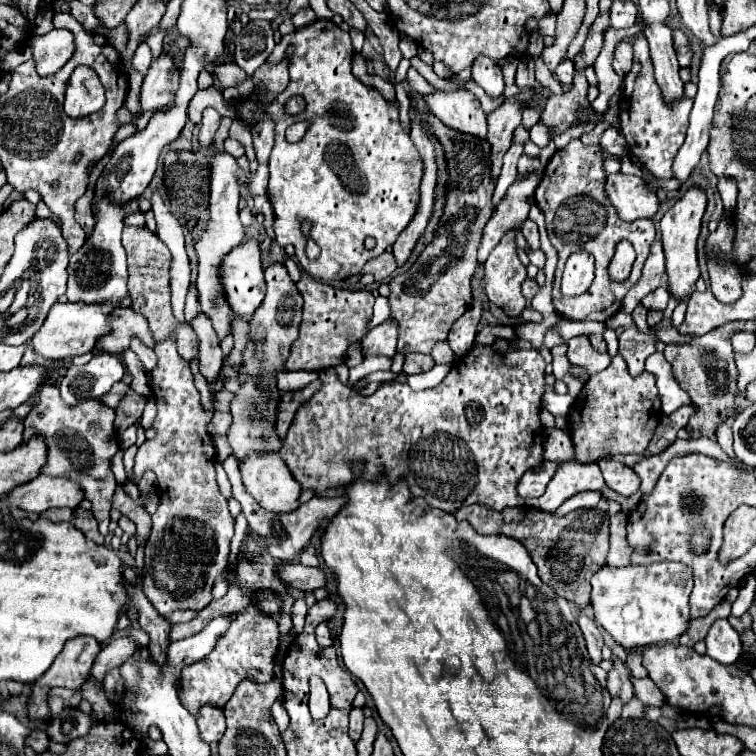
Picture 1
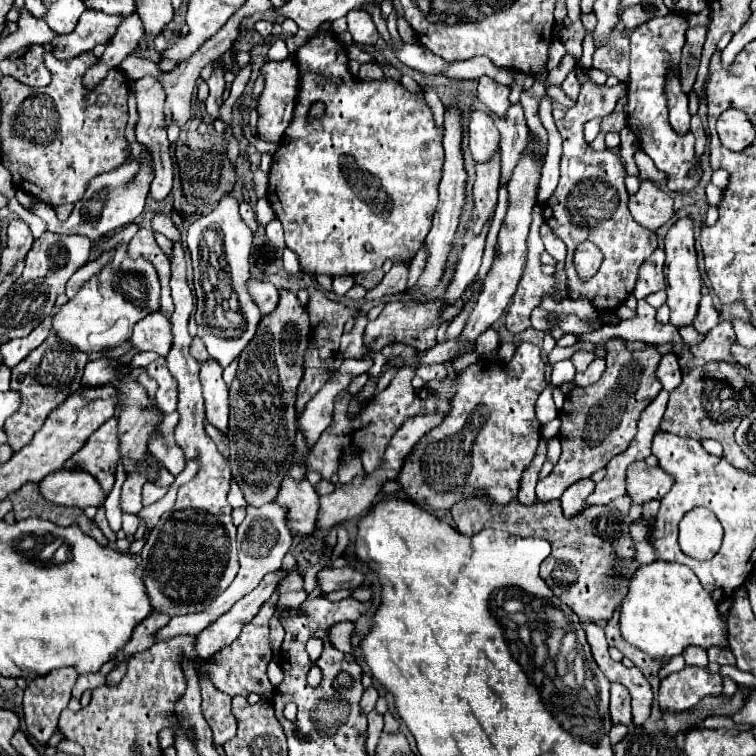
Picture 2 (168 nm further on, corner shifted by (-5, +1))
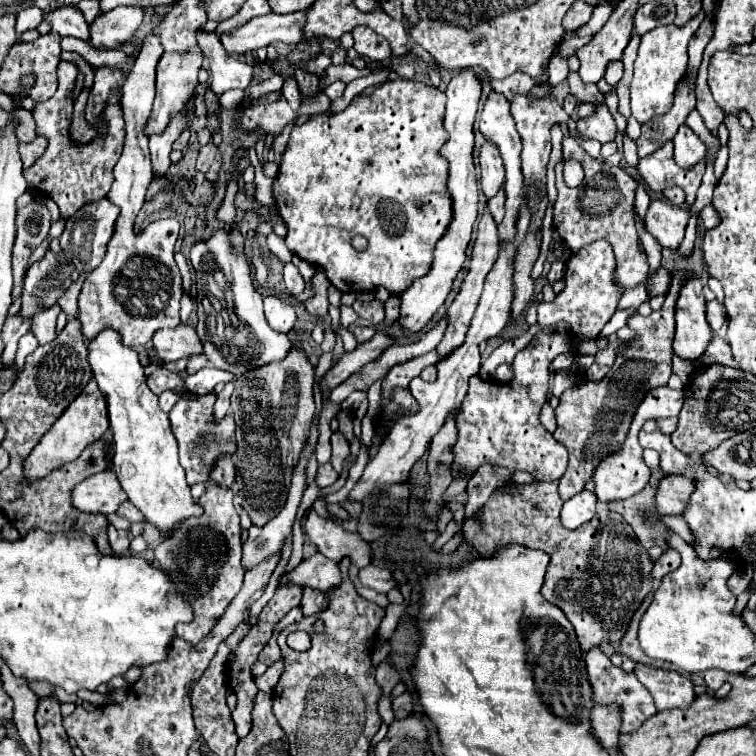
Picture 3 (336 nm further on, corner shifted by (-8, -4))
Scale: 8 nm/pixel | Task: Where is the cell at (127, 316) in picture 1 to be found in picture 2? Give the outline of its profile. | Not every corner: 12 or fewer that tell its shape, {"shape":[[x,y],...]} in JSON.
{"shape":[[162,312],[134,326],[130,344],[168,356],[170,318]]}

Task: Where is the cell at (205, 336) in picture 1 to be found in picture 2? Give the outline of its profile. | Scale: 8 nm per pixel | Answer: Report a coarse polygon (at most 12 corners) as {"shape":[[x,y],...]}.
{"shape":[[218,362],[200,366],[206,420],[228,432],[228,384]]}

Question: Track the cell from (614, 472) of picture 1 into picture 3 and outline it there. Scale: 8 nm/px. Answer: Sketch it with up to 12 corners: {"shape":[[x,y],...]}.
{"shape":[[665,475],[655,489],[659,515],[679,515],[691,479]]}

